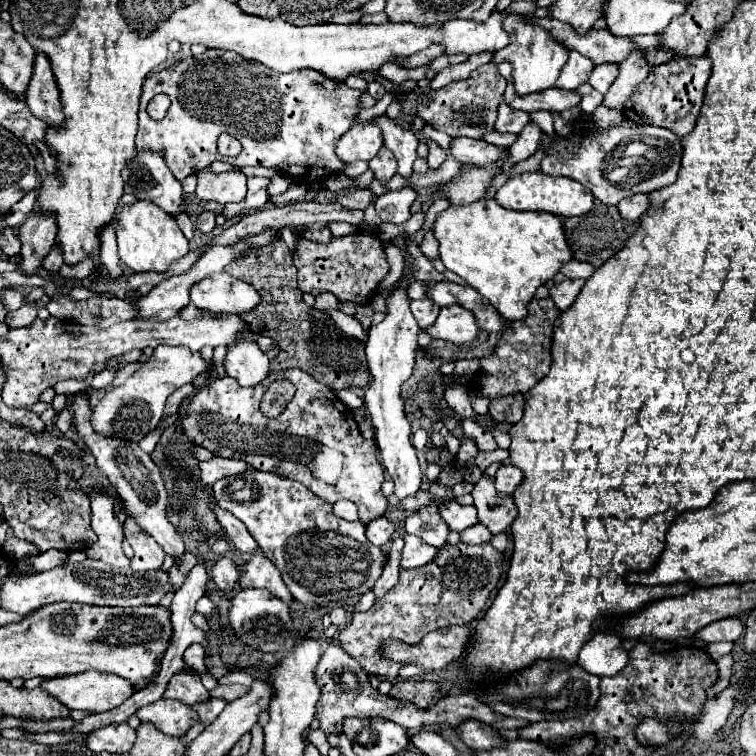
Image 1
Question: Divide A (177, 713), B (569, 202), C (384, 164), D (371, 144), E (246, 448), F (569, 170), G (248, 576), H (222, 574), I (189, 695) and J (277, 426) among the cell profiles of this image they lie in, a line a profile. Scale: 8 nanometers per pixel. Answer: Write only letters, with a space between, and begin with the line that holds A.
A
B
C
D
E J
F
G
H
I

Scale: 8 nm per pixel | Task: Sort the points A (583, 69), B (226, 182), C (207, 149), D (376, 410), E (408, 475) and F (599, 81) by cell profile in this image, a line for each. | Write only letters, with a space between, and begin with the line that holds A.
A
B
C
D E
F

